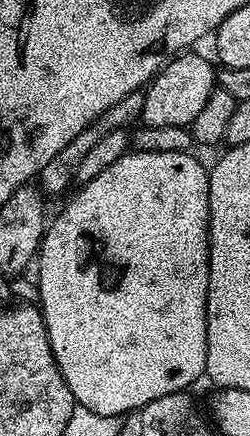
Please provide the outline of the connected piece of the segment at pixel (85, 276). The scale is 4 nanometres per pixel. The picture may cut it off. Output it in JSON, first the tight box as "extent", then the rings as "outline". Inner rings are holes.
{"extent":[36,150,210,417],"outline":[[[131,150],[129,153],[120,156],[112,164],[108,165],[108,169],[104,169],[104,173],[100,173],[100,177],[92,177],[92,181],[81,184],[73,194],[65,200],[66,208],[58,215],[58,220],[51,222],[46,228],[46,234],[42,237],[42,245],[36,256],[36,268],[38,267],[38,299],[42,319],[46,322],[46,332],[48,333],[48,341],[52,345],[52,353],[56,357],[56,365],[60,369],[60,373],[64,377],[64,381],[68,385],[68,389],[74,394],[74,401],[77,406],[92,409],[92,413],[104,413],[105,415],[117,415],[126,417],[129,411],[133,413],[141,412],[142,408],[147,407],[152,401],[156,401],[160,397],[168,397],[177,391],[185,392],[190,386],[206,375],[206,302],[208,301],[208,277],[210,276],[210,241],[208,232],[210,229],[210,206],[208,205],[208,193],[210,192],[210,176],[207,168],[202,168],[200,160],[190,151],[181,151],[180,153],[160,153],[159,151],[136,151]]]}

